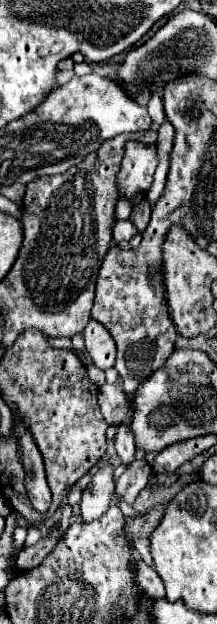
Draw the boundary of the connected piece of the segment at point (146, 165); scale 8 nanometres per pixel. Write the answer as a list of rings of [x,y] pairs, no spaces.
[[[128,142],[122,168],[118,174],[120,198],[130,198],[134,194],[144,194],[152,186],[152,176],[156,170],[156,148],[142,142]]]

